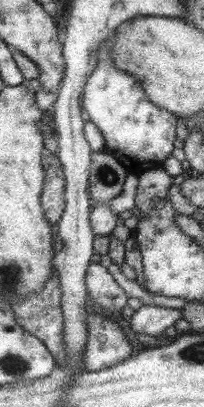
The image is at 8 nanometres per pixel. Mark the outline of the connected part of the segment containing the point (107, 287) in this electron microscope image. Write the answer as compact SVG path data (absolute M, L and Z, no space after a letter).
M88 263L85 270L85 287L87 298L96 302L102 311L117 311L126 305L126 293L108 269L99 263Z

